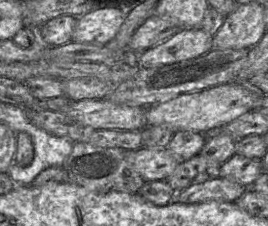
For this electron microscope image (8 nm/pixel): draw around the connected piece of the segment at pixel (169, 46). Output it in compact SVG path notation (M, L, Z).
M182 28L169 39L138 54L139 67L152 68L206 54L213 48L213 36L200 28Z

